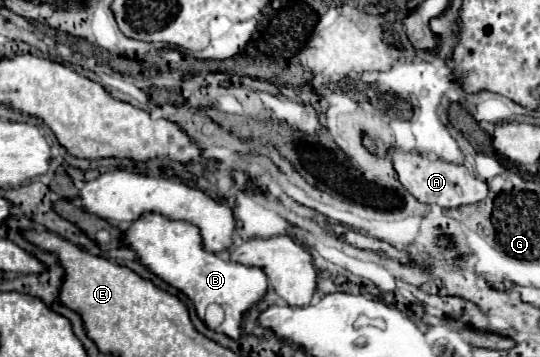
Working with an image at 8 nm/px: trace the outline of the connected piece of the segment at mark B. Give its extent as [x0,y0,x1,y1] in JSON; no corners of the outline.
[122,214,268,340]

